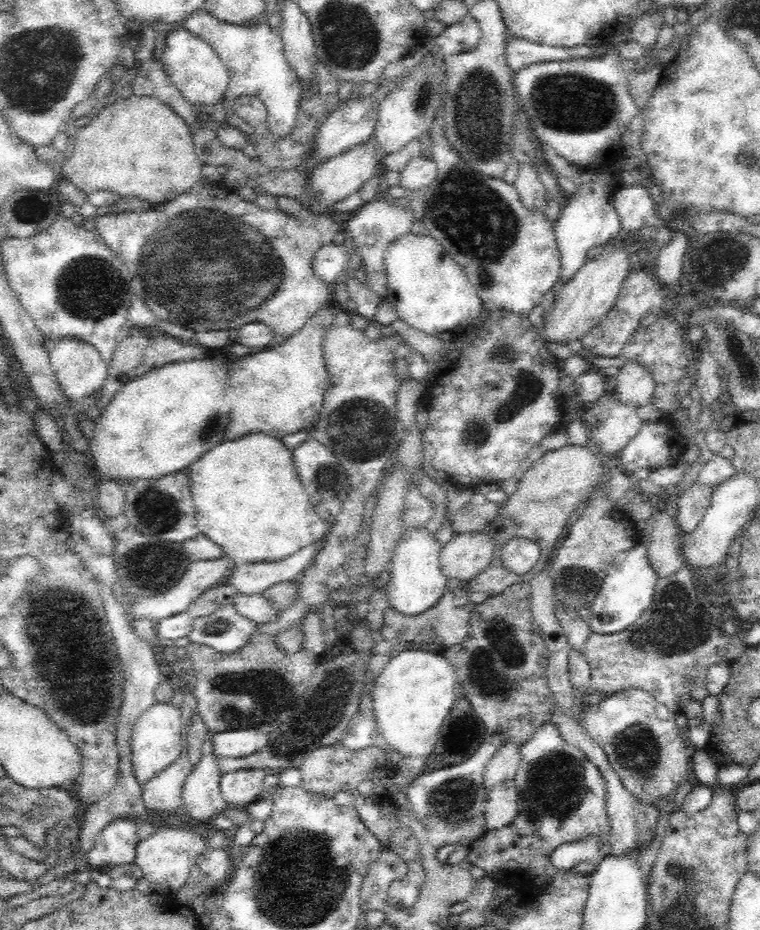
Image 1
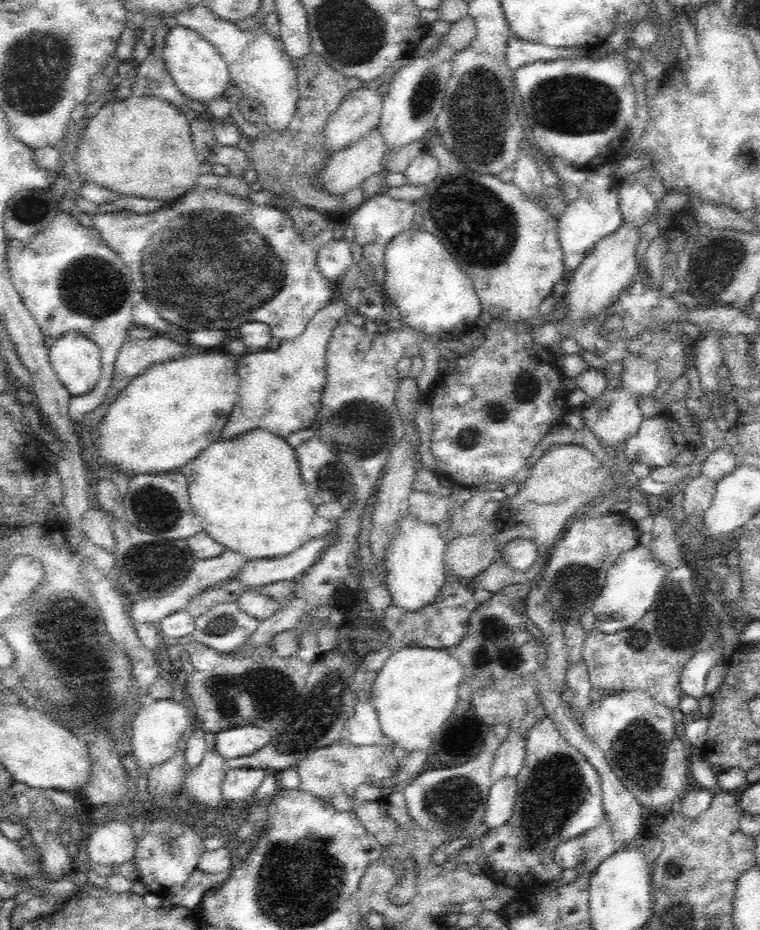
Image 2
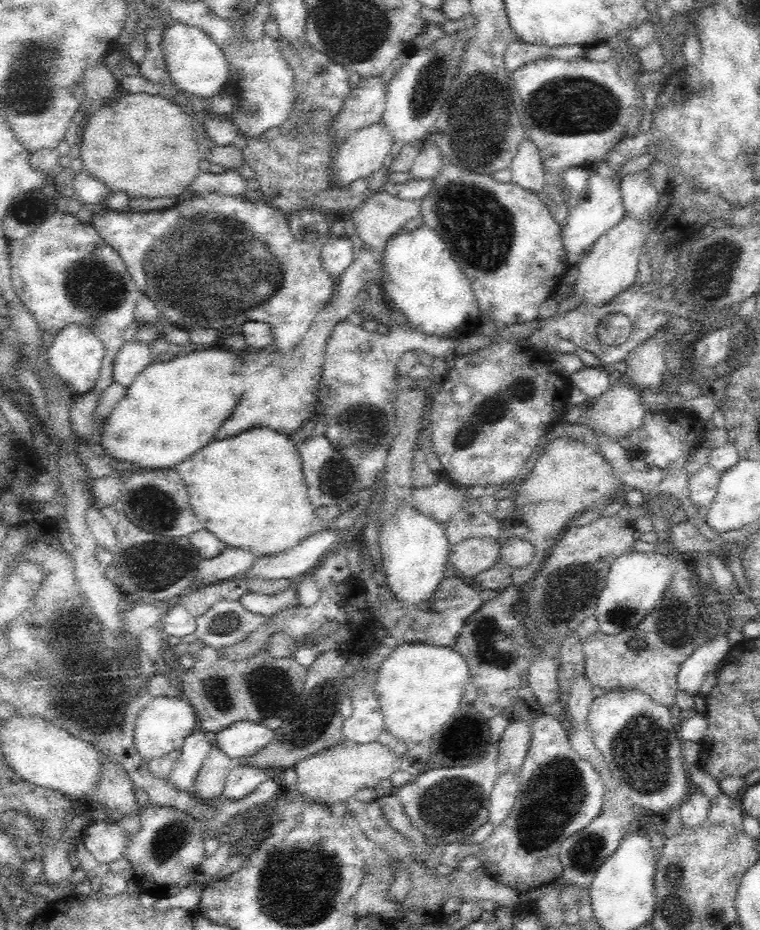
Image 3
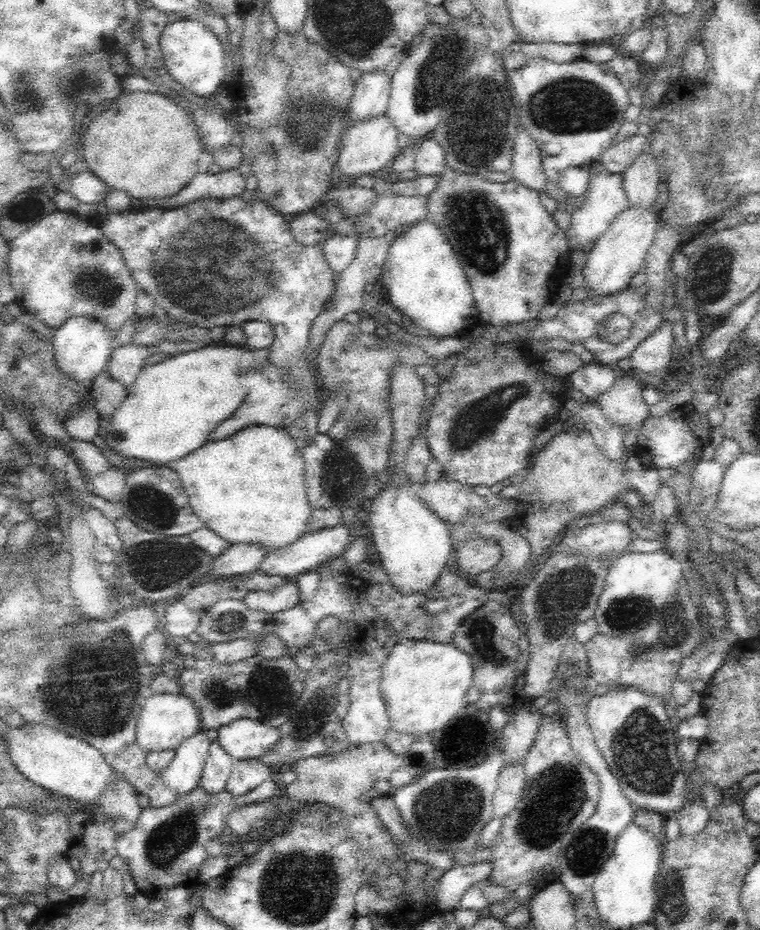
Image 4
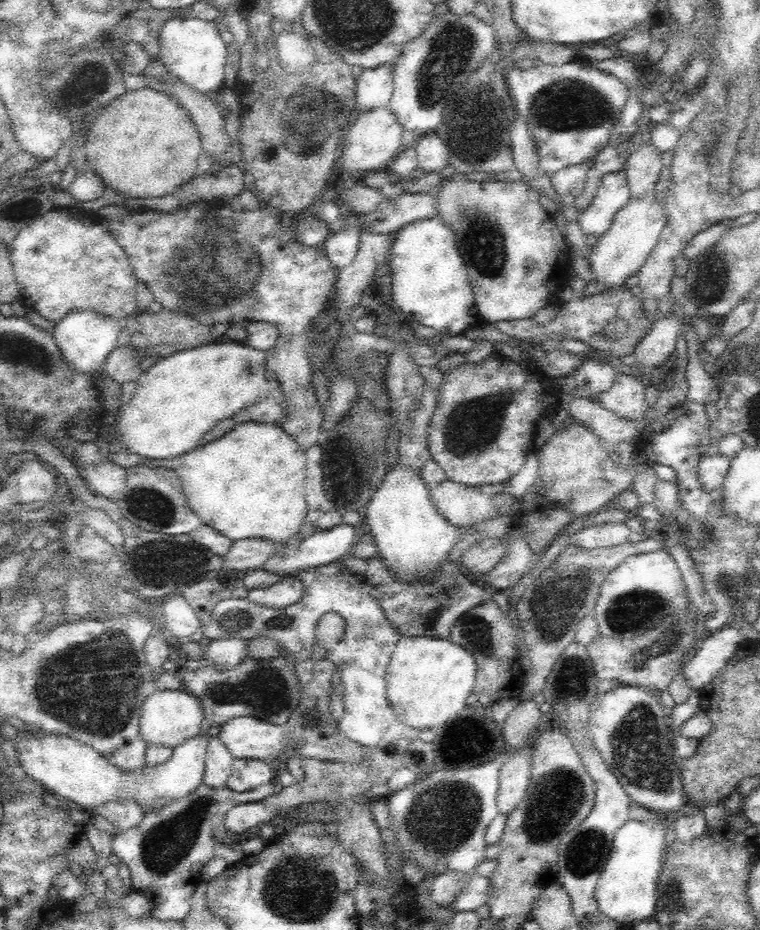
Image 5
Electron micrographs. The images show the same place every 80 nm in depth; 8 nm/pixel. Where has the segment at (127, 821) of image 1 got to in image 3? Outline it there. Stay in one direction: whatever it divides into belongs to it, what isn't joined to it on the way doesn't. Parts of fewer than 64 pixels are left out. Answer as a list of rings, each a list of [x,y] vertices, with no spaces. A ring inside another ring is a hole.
[[[103,820],[89,825],[84,842],[99,864],[110,864],[124,857],[129,837],[119,822]]]

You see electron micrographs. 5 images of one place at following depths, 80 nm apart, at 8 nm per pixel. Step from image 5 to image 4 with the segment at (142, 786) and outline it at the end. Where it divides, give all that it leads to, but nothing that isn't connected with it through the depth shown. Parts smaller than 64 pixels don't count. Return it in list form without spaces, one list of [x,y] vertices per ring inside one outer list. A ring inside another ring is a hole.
[[[25,722],[19,727],[8,727],[4,735],[8,755],[16,770],[58,797],[78,800],[83,805],[94,803],[112,780],[113,768],[97,748],[43,722]],[[202,730],[183,740],[176,748],[168,768],[161,772],[164,784],[180,794],[186,794],[198,787],[210,745],[210,739]]]

